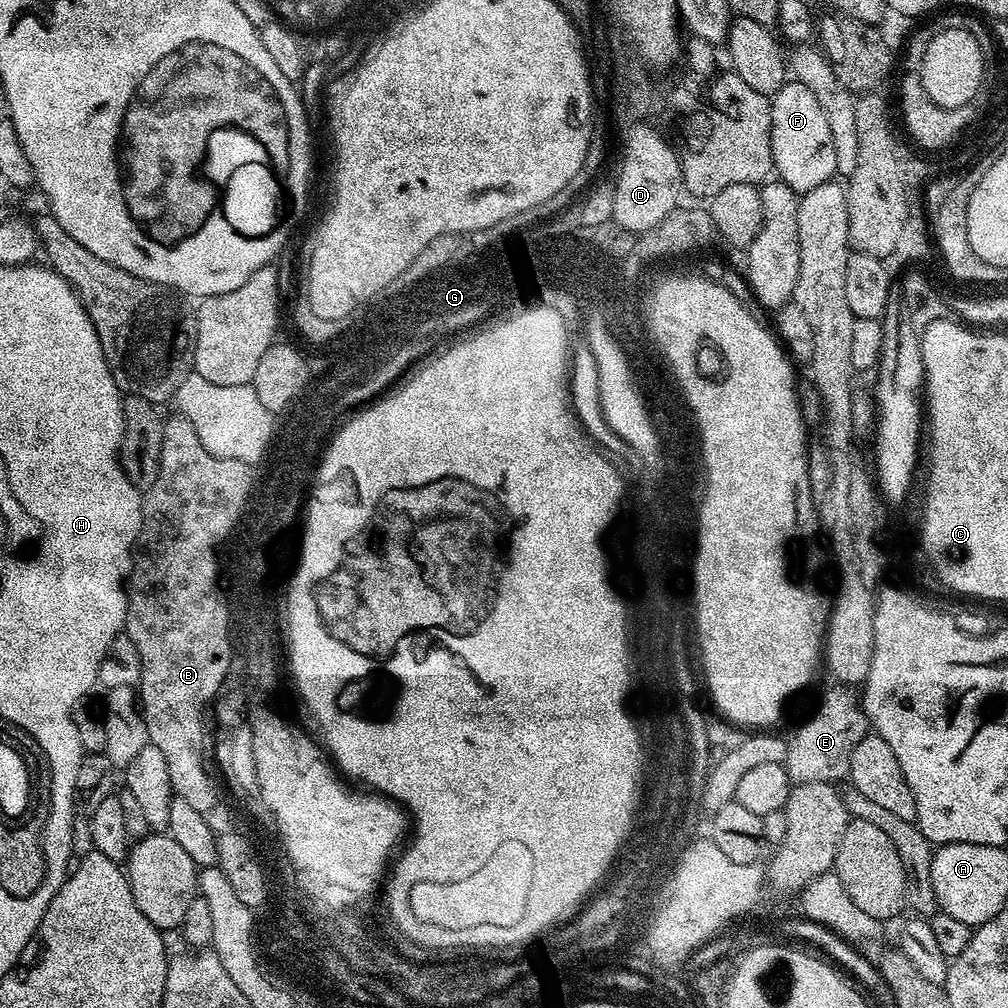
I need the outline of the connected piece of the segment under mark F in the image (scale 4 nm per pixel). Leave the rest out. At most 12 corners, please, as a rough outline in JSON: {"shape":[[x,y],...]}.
{"shape":[[811,90],[772,101],[772,167],[797,194],[837,175],[834,138]]}

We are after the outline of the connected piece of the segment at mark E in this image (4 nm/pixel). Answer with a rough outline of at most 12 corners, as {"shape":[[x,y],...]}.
{"shape":[[831,686],[788,740],[793,785],[840,782],[870,725],[851,687]]}

